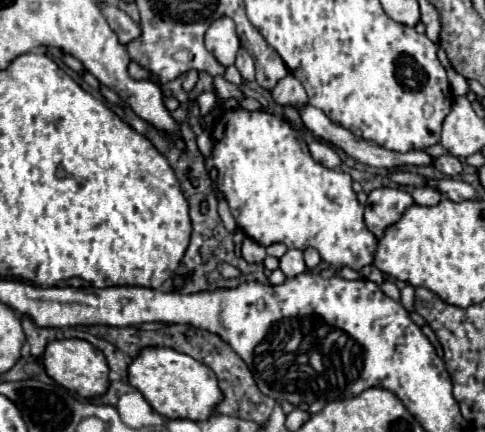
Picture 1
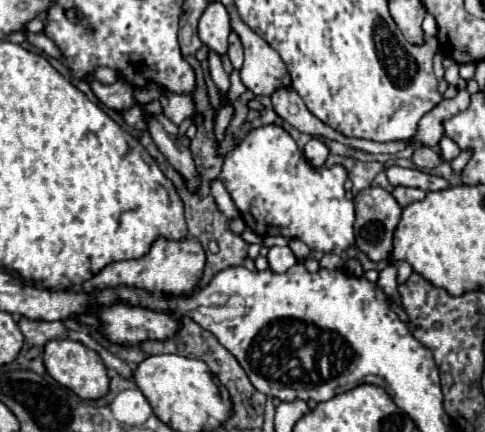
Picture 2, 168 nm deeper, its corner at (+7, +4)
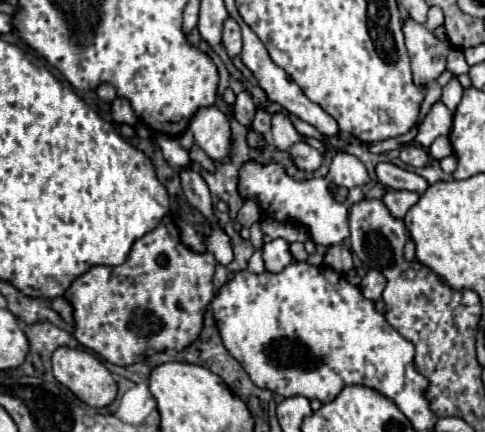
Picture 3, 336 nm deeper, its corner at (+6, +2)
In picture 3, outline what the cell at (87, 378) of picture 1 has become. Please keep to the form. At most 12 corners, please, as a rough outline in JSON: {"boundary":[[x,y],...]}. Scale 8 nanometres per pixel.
{"boundary":[[58,348],[52,370],[84,404],[104,408],[118,386],[90,352]]}

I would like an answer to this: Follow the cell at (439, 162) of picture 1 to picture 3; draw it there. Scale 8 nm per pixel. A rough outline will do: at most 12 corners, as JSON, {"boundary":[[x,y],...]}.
{"boundary":[[414,144],[400,148],[400,160],[408,166],[426,166],[428,154]]}

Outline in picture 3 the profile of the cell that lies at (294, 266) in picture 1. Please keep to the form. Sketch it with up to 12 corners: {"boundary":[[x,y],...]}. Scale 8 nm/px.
{"boundary":[[284,238],[262,246],[268,272],[280,272],[294,258]]}

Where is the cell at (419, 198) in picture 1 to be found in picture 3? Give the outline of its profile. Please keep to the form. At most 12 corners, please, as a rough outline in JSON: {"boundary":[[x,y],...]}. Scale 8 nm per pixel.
{"boundary":[[388,190],[384,206],[398,220],[418,202],[416,192]]}

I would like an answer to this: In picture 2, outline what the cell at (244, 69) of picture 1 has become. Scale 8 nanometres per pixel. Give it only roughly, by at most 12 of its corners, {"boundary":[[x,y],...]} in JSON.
{"boundary":[[235,32],[229,36],[231,64],[235,70],[243,66],[243,48]]}

